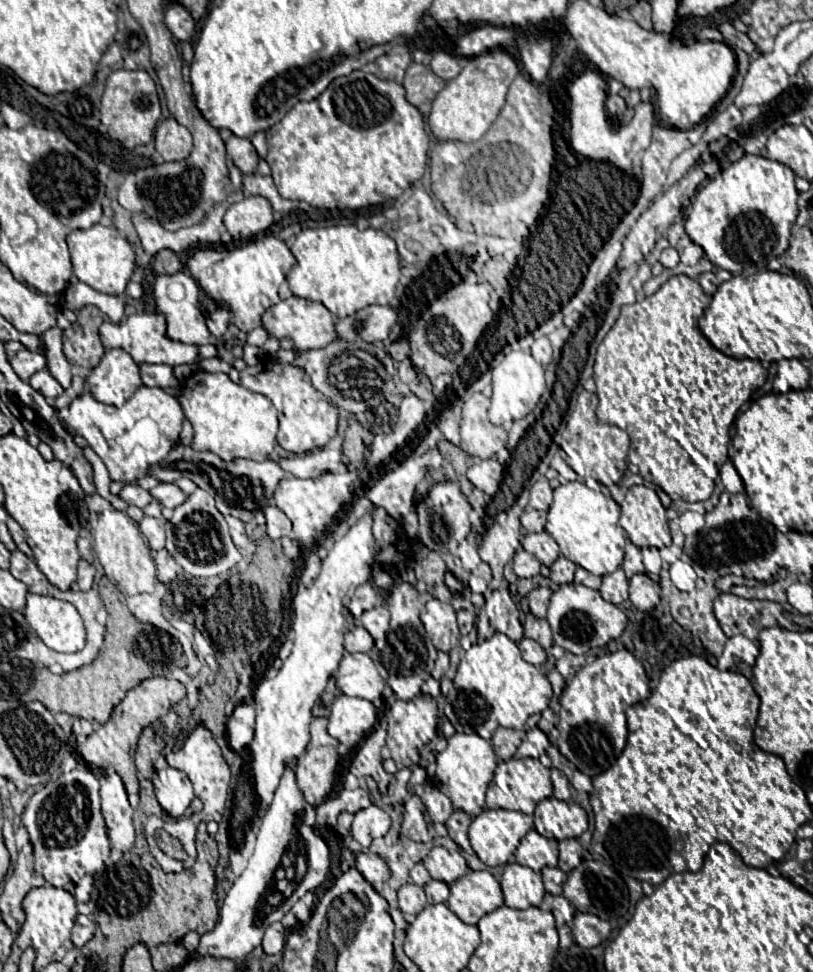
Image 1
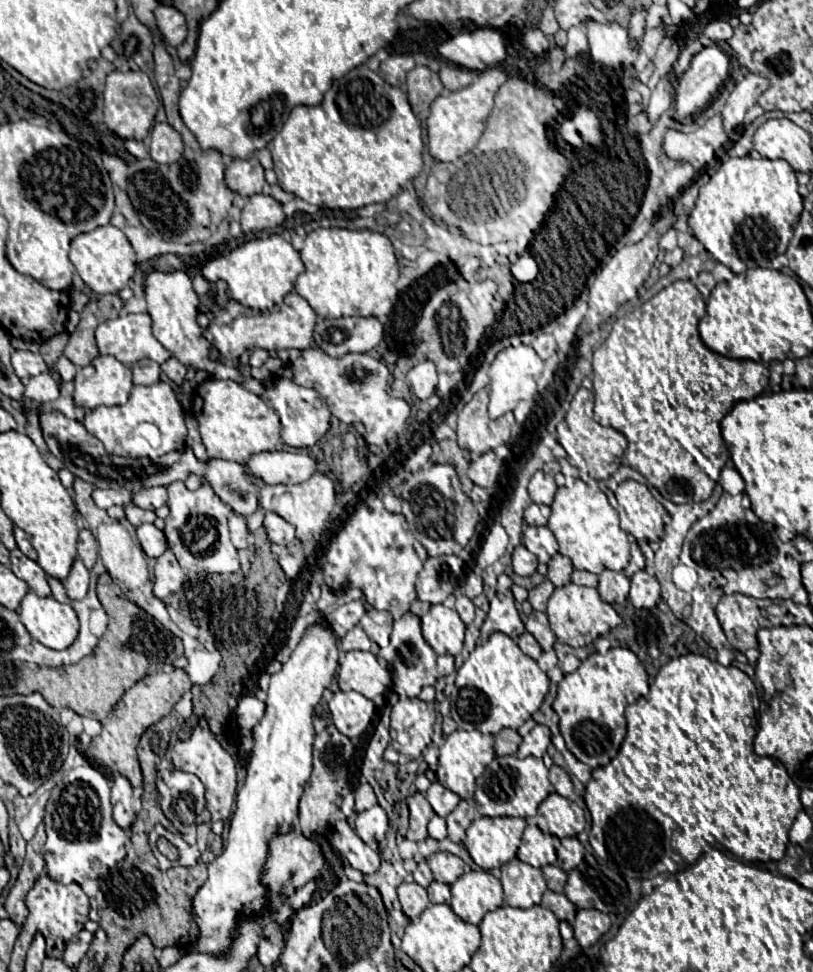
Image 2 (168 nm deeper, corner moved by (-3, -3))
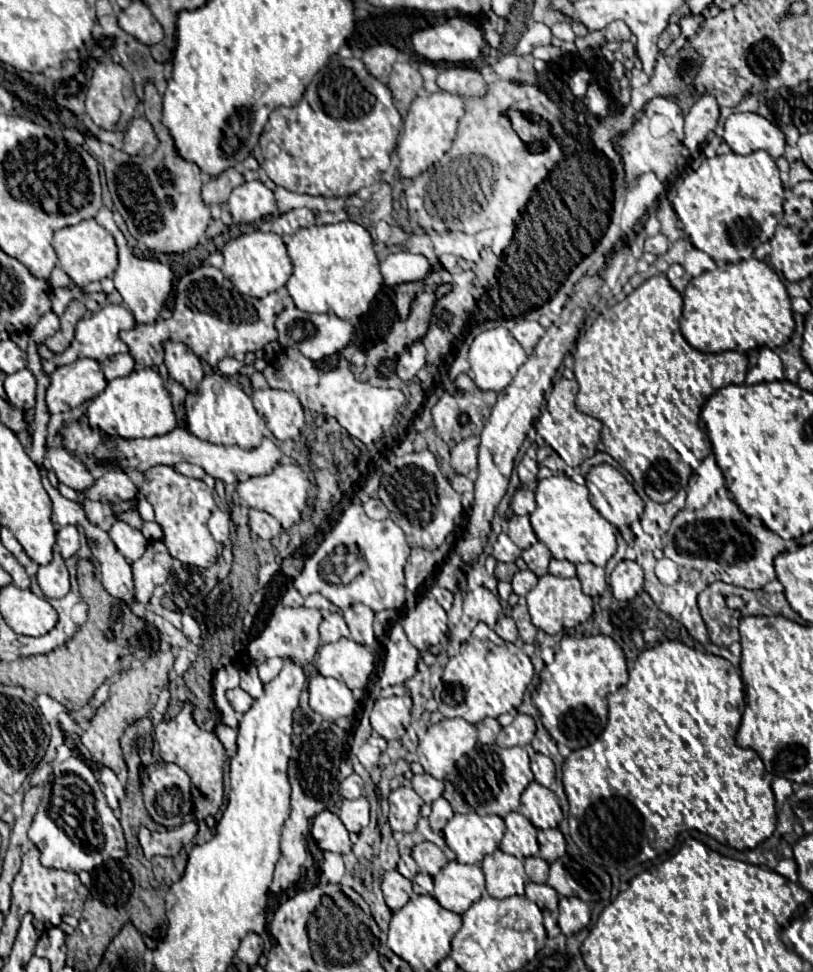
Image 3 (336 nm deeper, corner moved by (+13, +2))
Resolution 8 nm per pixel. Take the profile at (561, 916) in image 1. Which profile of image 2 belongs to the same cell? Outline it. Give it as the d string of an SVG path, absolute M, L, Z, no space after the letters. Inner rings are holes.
M546 891L544 893L544 899L540 903L542 907L550 909L560 921L568 921L570 925L574 923L574 915L576 915L576 907L568 901L566 895L562 893L552 893L552 891Z

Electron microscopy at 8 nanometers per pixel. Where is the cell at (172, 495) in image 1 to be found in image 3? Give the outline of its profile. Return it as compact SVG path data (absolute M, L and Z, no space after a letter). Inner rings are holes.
M106 470L102 476L94 480L94 484L82 492L90 500L98 502L118 502L118 500L132 500L138 496L136 484L130 476L122 470Z

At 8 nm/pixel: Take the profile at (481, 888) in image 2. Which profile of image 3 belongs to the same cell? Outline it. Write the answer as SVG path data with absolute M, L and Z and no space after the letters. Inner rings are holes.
M448 862L434 876L432 896L450 912L464 914L484 892L484 874L480 866Z

